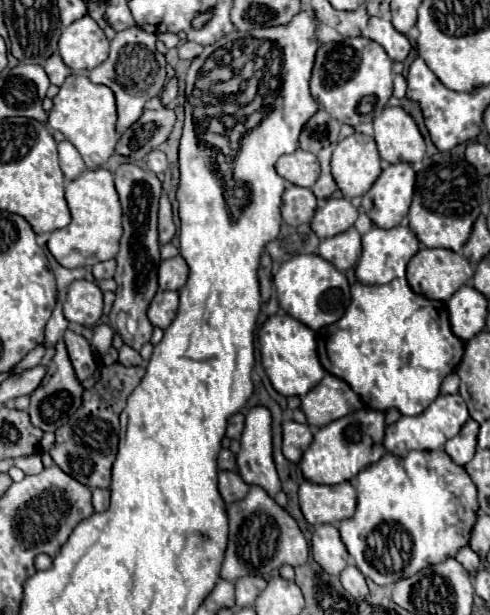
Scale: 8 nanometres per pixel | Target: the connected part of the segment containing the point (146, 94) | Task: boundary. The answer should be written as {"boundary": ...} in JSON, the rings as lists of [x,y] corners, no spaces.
{"boundary":[[[131,27],[129,31],[119,31],[111,41],[111,51],[105,63],[95,67],[89,73],[93,83],[105,85],[115,93],[117,99],[117,133],[125,133],[143,113],[143,105],[147,99],[161,93],[165,87],[167,71],[165,57],[155,49],[155,35],[141,31],[139,27]]]}

